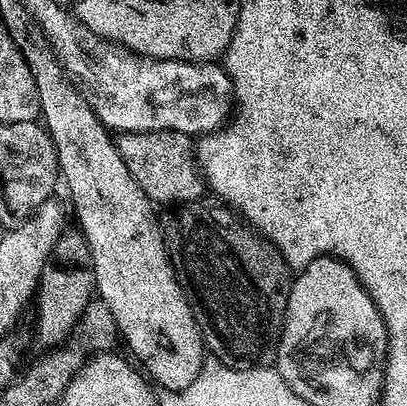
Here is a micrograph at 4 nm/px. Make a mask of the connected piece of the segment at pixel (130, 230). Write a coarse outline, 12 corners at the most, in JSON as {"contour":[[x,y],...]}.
{"contour":[[28,47],[96,293],[162,390],[207,357],[157,214],[52,50]]}

